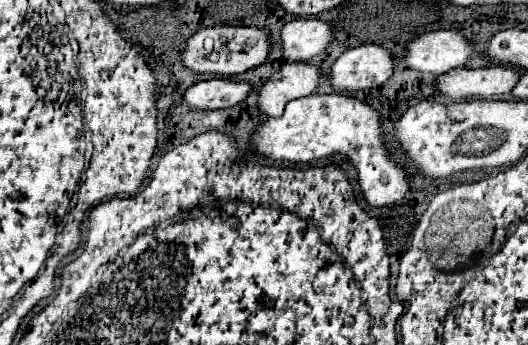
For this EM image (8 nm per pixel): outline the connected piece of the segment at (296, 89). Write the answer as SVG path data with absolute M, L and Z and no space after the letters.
M287 64L279 78L269 78L257 94L257 110L267 116L281 116L289 100L313 94L321 72L313 64Z

